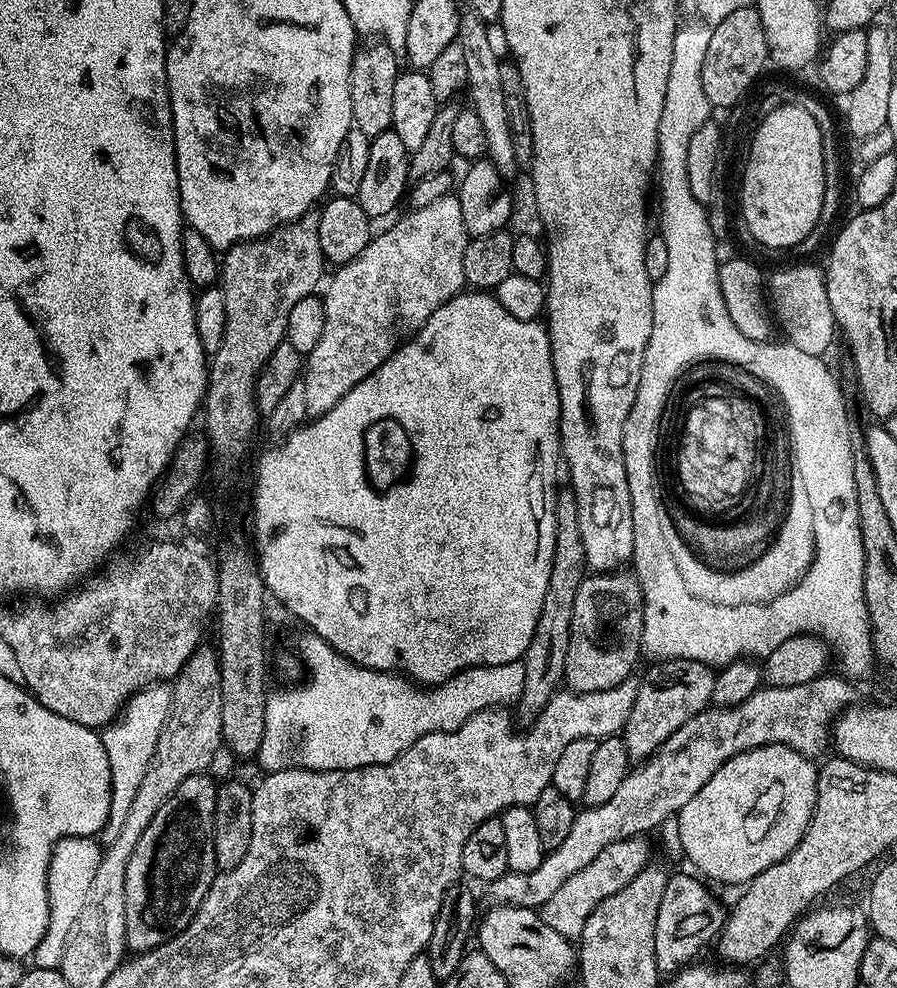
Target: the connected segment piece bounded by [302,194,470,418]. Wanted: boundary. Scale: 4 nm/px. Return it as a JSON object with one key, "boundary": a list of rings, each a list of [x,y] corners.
{"boundary":[[[459,195],[443,196],[438,198],[438,202],[430,202],[430,206],[422,206],[409,211],[409,213],[409,216],[402,217],[393,228],[386,229],[381,236],[380,233],[373,235],[366,246],[366,250],[362,250],[362,254],[358,254],[358,258],[354,258],[349,264],[339,265],[333,271],[336,273],[333,274],[332,281],[330,281],[331,276],[327,281],[327,284],[329,283],[328,289],[326,289],[327,284],[323,289],[322,299],[326,310],[326,326],[322,330],[322,338],[318,341],[318,346],[314,346],[314,350],[307,353],[306,367],[302,372],[302,382],[306,386],[306,410],[309,417],[321,416],[326,414],[326,410],[338,406],[338,402],[342,398],[346,398],[346,394],[350,394],[350,390],[354,390],[354,386],[358,386],[358,382],[362,382],[371,372],[378,370],[378,366],[382,366],[382,362],[386,362],[386,358],[390,358],[390,354],[395,352],[405,340],[415,336],[417,330],[430,318],[430,314],[434,314],[434,310],[438,310],[438,306],[442,306],[450,298],[454,298],[465,291],[462,254],[466,254],[466,246],[470,237],[466,230],[466,222],[462,222],[462,206],[460,205]]]}

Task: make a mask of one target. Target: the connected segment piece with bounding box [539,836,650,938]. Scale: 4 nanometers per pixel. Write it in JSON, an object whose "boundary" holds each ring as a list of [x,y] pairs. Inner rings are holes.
{"boundary":[[[632,836],[629,840],[614,842],[606,846],[606,850],[602,850],[602,854],[594,858],[594,862],[582,866],[578,874],[566,878],[562,887],[551,896],[550,902],[539,909],[546,926],[550,926],[550,930],[558,930],[558,934],[563,936],[579,938],[586,926],[586,918],[594,914],[596,907],[606,898],[610,898],[610,894],[618,894],[618,890],[622,890],[626,882],[634,882],[634,878],[638,878],[640,871],[650,863],[646,841],[647,839],[639,836]]]}

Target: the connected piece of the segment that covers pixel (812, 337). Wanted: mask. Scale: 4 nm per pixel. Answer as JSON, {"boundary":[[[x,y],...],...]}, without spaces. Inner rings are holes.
{"boundary":[[[800,264],[797,268],[784,268],[776,272],[766,284],[766,295],[774,313],[775,323],[785,332],[787,343],[806,350],[806,354],[823,357],[824,351],[838,336],[836,316],[830,310],[830,298],[826,294],[824,273],[812,264]]]}

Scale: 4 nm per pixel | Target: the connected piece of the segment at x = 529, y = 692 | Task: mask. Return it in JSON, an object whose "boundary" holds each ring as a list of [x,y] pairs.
{"boundary":[[[564,486],[564,487],[561,487],[559,491],[557,491],[556,505],[554,506],[554,558],[552,559],[552,565],[550,566],[550,582],[546,586],[546,598],[542,602],[542,614],[538,614],[538,626],[534,626],[534,638],[530,638],[530,646],[527,648],[526,651],[524,651],[524,654],[522,657],[524,661],[524,669],[526,670],[526,682],[522,682],[522,694],[520,695],[520,699],[518,703],[515,705],[515,708],[517,707],[516,708],[517,713],[515,712],[515,715],[518,717],[518,720],[519,720],[518,715],[520,715],[520,720],[522,723],[524,723],[521,725],[524,725],[524,726],[531,725],[532,721],[536,719],[537,714],[540,713],[542,709],[546,706],[546,702],[550,702],[550,698],[552,697],[552,695],[554,695],[555,692],[561,691],[562,685],[564,684],[564,667],[566,666],[566,650],[570,646],[570,626],[572,625],[572,619],[574,618],[574,598],[578,598],[578,586],[582,586],[582,582],[584,581],[587,568],[588,568],[588,563],[586,562],[586,546],[582,546],[582,530],[578,530],[578,502],[576,501],[576,495],[573,494],[571,487]]]}

